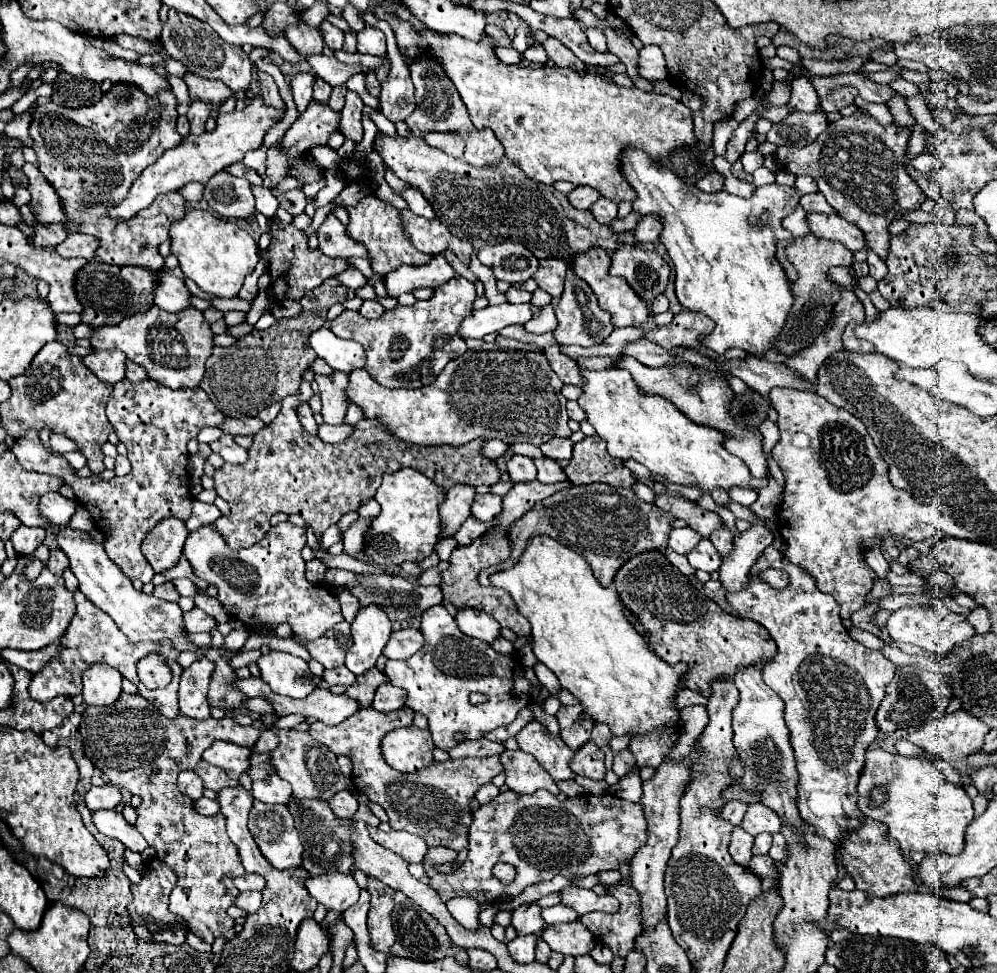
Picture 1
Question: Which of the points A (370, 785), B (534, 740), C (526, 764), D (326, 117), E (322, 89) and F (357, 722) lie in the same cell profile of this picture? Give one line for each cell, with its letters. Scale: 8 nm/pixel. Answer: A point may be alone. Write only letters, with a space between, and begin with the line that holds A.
A F
B
C
D
E

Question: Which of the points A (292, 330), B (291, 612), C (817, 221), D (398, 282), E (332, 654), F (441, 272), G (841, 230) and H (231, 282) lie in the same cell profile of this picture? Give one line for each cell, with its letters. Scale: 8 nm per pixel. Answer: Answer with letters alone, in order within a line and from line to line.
A
B
C G
D F
E
H

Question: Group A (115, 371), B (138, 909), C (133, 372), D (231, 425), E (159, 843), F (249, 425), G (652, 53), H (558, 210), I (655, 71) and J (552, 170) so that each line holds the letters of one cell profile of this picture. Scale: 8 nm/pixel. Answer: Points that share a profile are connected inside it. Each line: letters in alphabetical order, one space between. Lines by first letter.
A
B
C
D F
E
G I
H
J

